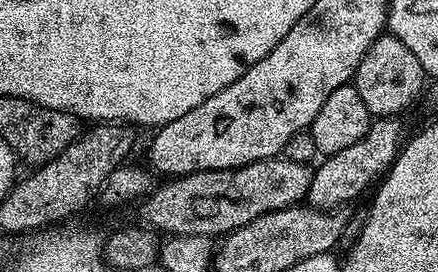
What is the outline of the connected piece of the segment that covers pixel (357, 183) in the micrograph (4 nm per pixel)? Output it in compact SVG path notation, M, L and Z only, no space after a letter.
M395 116L371 121L369 132L360 136L360 140L356 140L356 144L344 148L341 152L325 155L313 167L312 184L306 193L309 205L315 208L342 208L345 202L360 197L366 189L369 191L385 175L390 165L394 163L394 159L398 157L399 149L404 142L402 120L401 117Z

